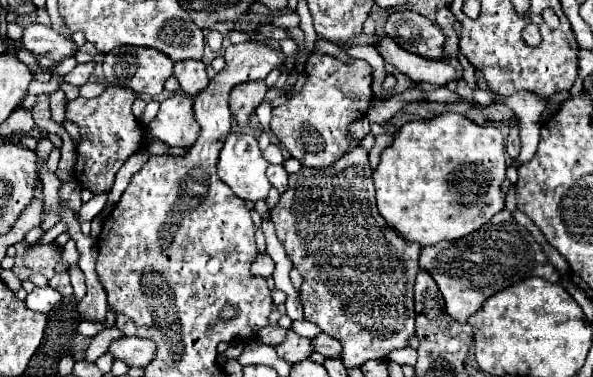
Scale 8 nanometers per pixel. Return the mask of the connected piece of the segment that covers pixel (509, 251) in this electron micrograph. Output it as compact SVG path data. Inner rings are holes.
M507 208L497 212L489 224L481 226L477 232L465 238L425 246L419 258L419 268L431 274L443 294L447 314L461 324L465 324L467 318L475 314L489 296L519 280L541 276L547 282L559 282L561 278L535 238L527 232L527 228L513 220Z

